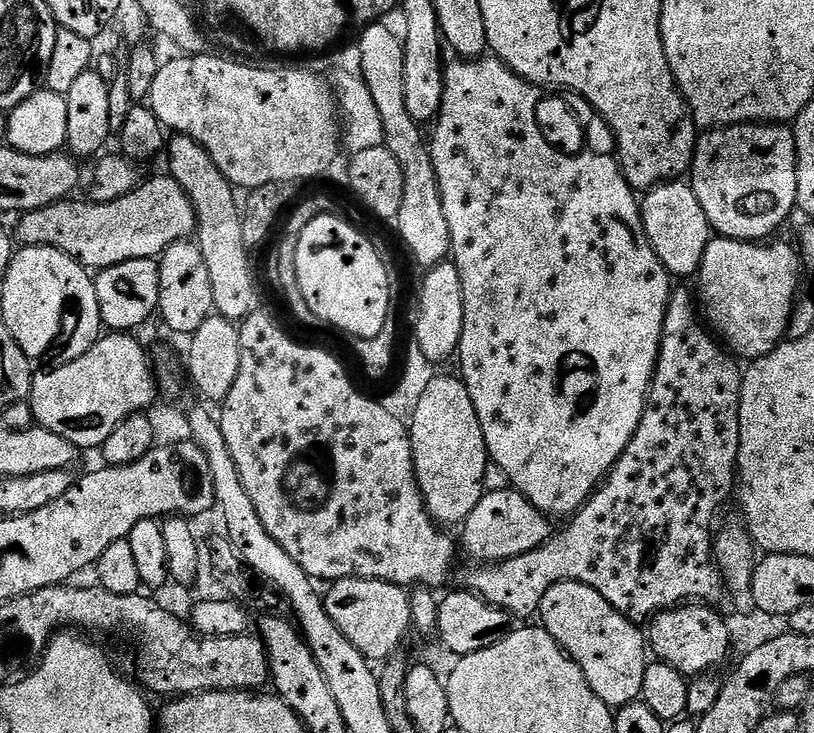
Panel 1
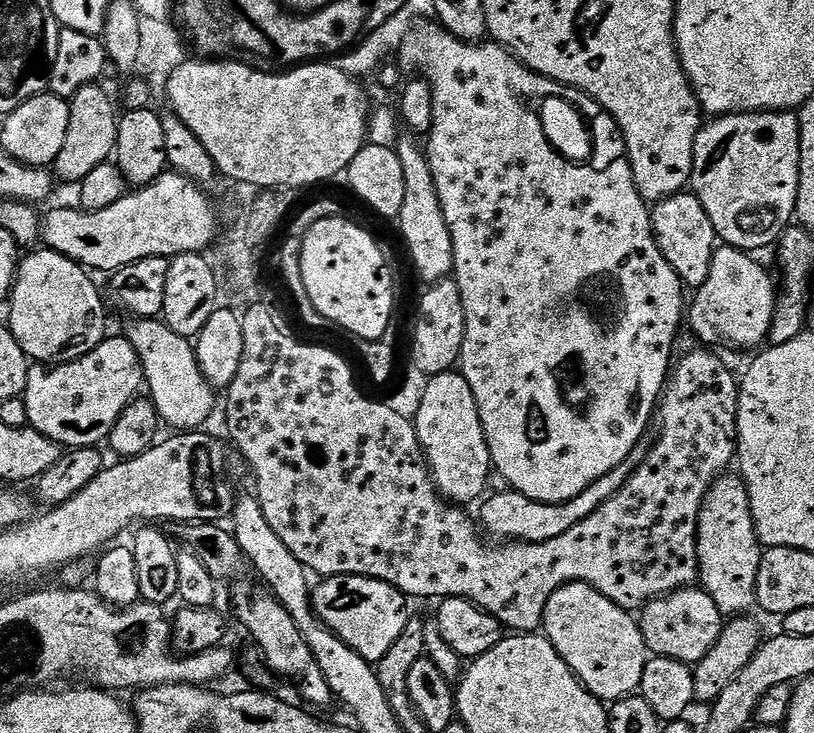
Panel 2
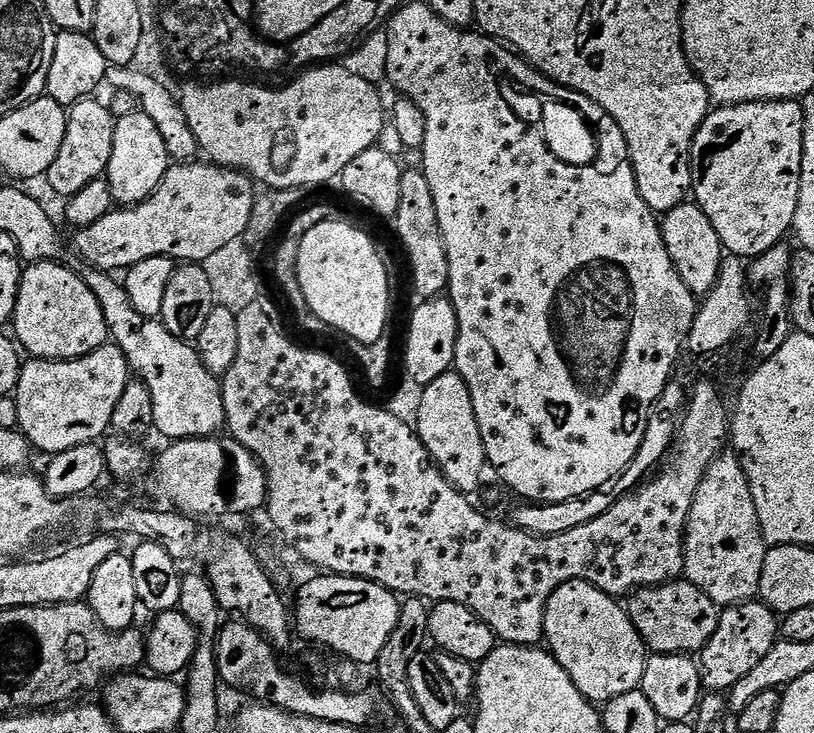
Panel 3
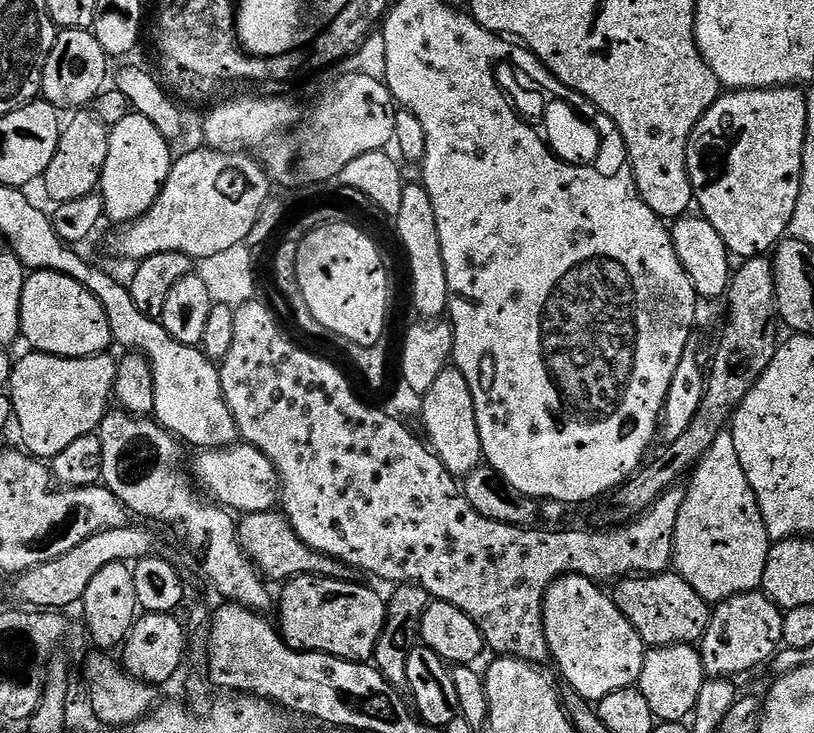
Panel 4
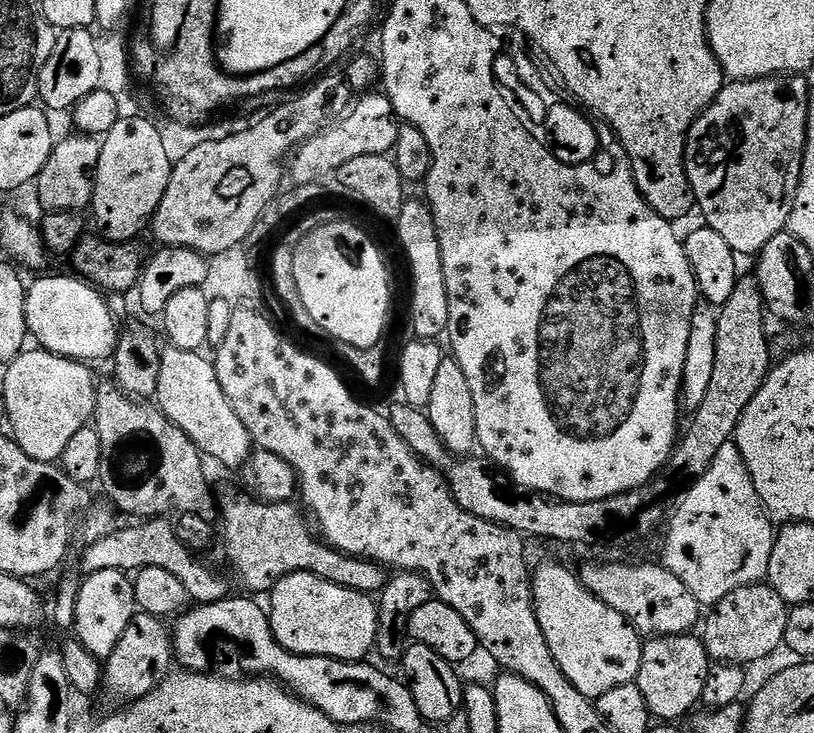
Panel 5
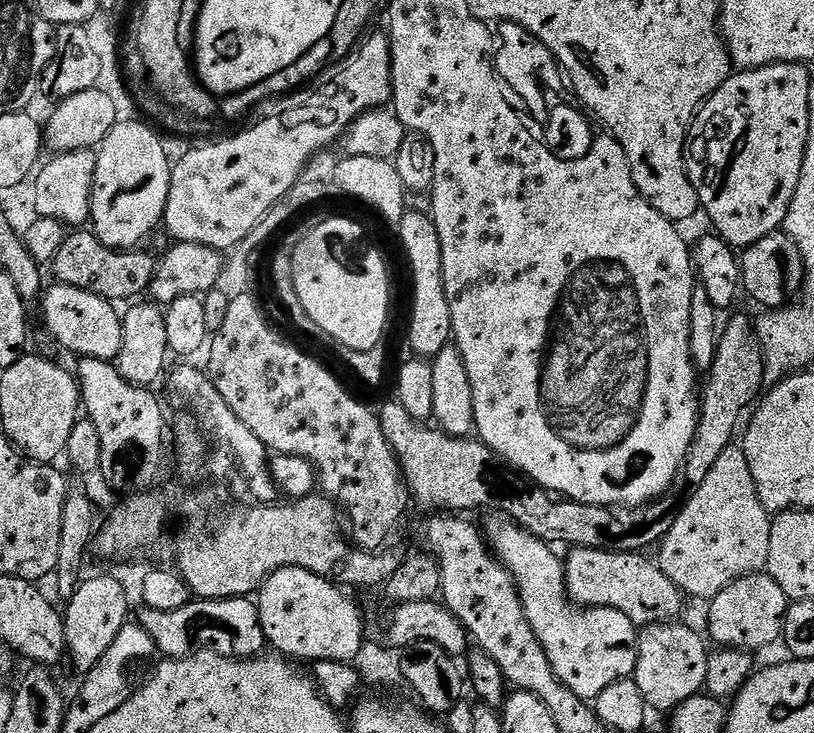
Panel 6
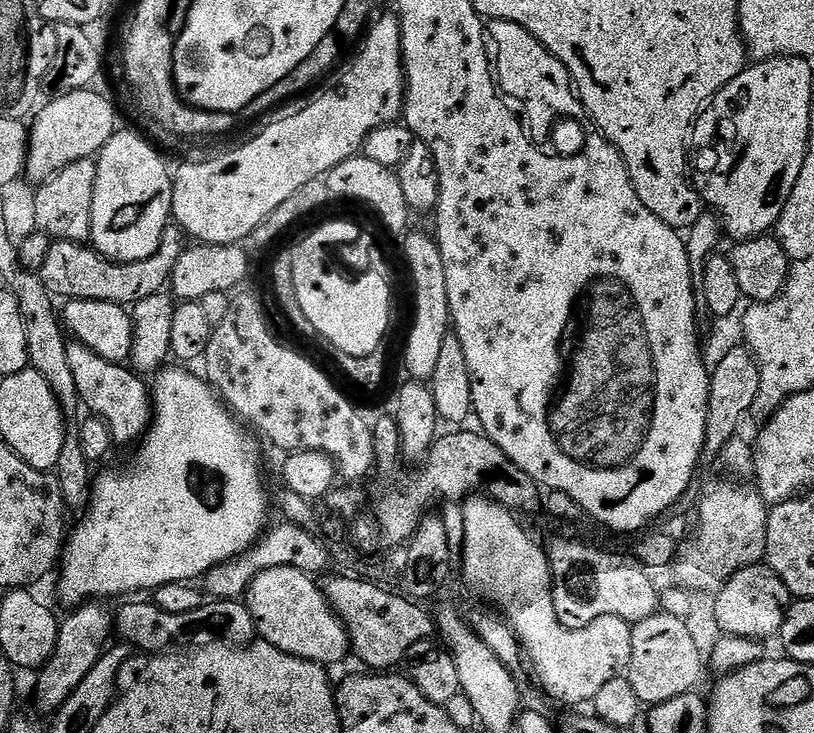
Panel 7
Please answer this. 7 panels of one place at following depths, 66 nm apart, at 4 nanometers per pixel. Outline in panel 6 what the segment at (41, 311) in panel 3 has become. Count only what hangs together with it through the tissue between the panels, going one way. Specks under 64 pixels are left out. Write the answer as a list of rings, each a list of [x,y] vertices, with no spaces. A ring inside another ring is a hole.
[[[53,283],[51,287],[52,289],[49,287],[42,296],[42,305],[44,304],[44,324],[48,327],[49,334],[52,335],[53,338],[56,339],[66,351],[73,352],[73,354],[76,355],[76,358],[93,356],[95,360],[115,361],[117,354],[119,354],[122,350],[122,316],[119,311],[116,313],[117,305],[111,300],[103,300],[102,298],[98,298],[98,294],[90,294],[86,290],[78,290],[74,287],[68,287],[65,284]]]

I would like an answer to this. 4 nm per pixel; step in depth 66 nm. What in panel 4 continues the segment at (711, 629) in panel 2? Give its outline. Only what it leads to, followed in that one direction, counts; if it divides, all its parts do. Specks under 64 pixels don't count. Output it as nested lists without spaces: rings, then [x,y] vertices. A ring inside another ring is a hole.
[[[675,571],[637,574],[615,581],[610,595],[620,613],[638,630],[645,645],[665,648],[671,644],[699,645],[712,617],[710,604]]]

